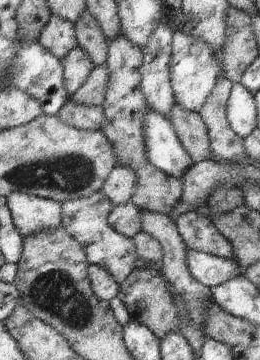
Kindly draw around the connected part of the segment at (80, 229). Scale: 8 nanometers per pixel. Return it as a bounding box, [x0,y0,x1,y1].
[61,191,142,285]

